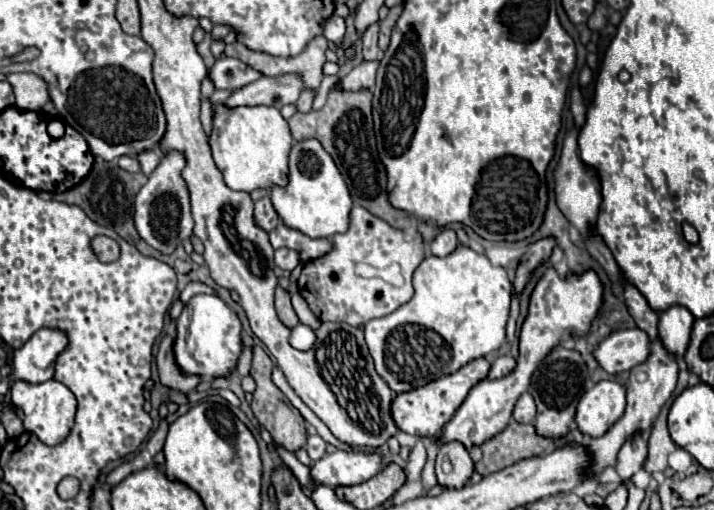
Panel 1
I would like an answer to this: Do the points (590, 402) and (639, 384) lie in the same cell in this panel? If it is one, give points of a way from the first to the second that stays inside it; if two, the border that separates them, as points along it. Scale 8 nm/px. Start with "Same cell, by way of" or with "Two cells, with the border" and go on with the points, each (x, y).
Two cells, with the border (590, 439), (599, 438), (600, 436), (603, 436), (616, 422), (618, 422), (618, 420), (620, 420), (620, 418), (622, 418), (627, 404), (626, 386)

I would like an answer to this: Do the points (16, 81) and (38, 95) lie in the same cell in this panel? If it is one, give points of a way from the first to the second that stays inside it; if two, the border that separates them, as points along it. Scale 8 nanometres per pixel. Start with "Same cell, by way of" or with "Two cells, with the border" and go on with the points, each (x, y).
Same cell, by way of (29, 84)

